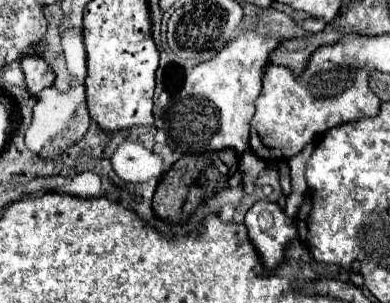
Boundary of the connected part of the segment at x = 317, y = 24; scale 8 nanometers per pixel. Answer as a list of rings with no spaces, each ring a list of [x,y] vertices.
[[[310,17],[310,19],[302,21],[302,23],[300,23],[300,27],[302,27],[302,29],[306,29],[308,33],[320,33],[320,31],[324,31],[326,21],[324,21],[324,19],[314,19],[314,17]]]

